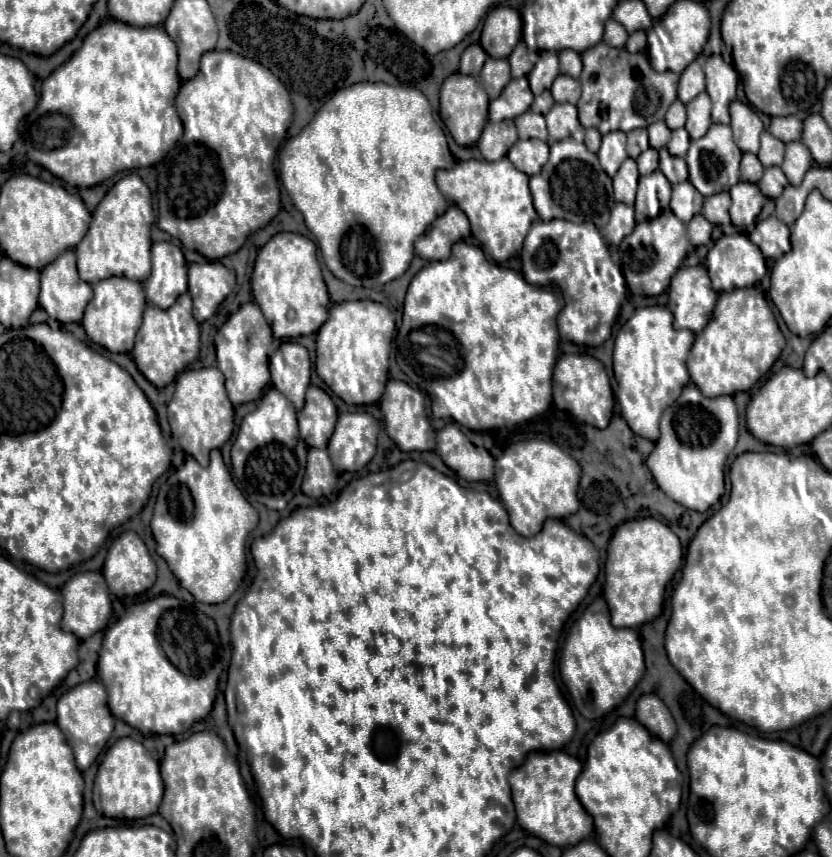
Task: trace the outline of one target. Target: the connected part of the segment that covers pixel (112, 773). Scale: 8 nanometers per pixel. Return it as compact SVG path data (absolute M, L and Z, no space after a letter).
M122 737L106 751L94 779L93 804L99 813L116 819L142 819L158 811L162 793L164 785L158 771L158 761L152 759L142 743L132 737Z

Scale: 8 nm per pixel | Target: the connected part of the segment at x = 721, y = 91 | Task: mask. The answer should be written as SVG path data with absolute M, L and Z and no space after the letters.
M710 55L704 61L704 73L706 73L706 91L712 99L712 121L714 123L730 123L728 105L736 97L736 69L722 59L722 55Z

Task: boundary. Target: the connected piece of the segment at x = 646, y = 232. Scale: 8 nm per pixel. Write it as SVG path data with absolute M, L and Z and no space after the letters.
M670 209L662 211L662 215L658 215L656 219L638 223L632 235L628 235L628 239L624 239L618 247L618 253L622 257L622 273L630 292L654 297L666 291L672 275L686 257L686 249L688 249L686 227L684 223L680 223L680 219L676 219L676 215L672 215Z

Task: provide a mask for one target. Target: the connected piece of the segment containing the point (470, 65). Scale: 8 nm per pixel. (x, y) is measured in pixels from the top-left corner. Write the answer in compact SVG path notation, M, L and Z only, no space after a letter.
M478 43L476 45L468 45L464 49L464 53L462 53L462 59L460 59L460 73L478 77L486 59L488 59L488 55Z

